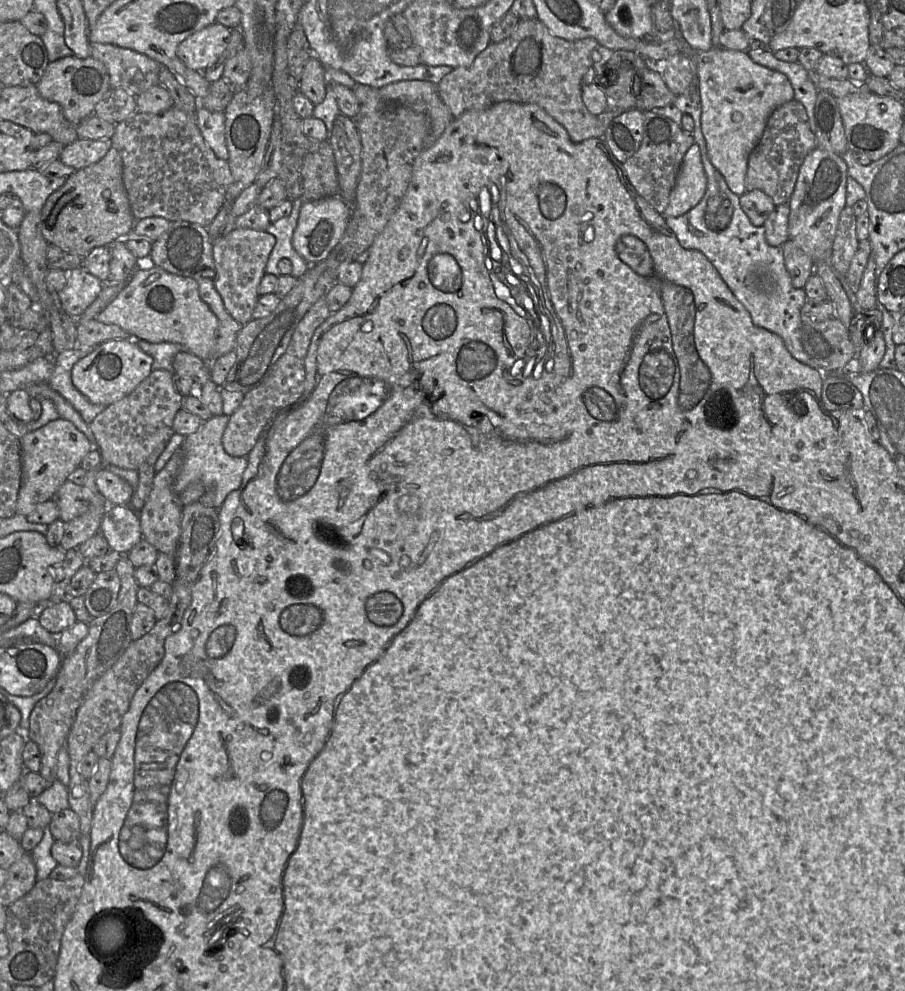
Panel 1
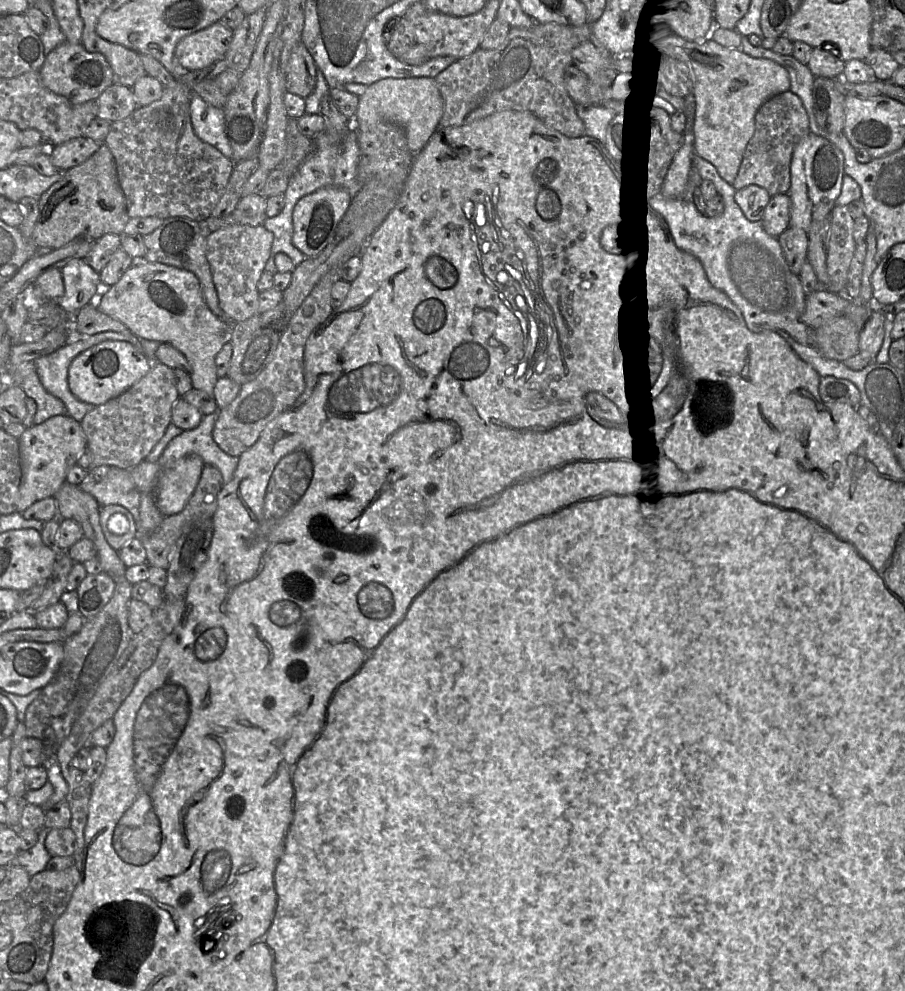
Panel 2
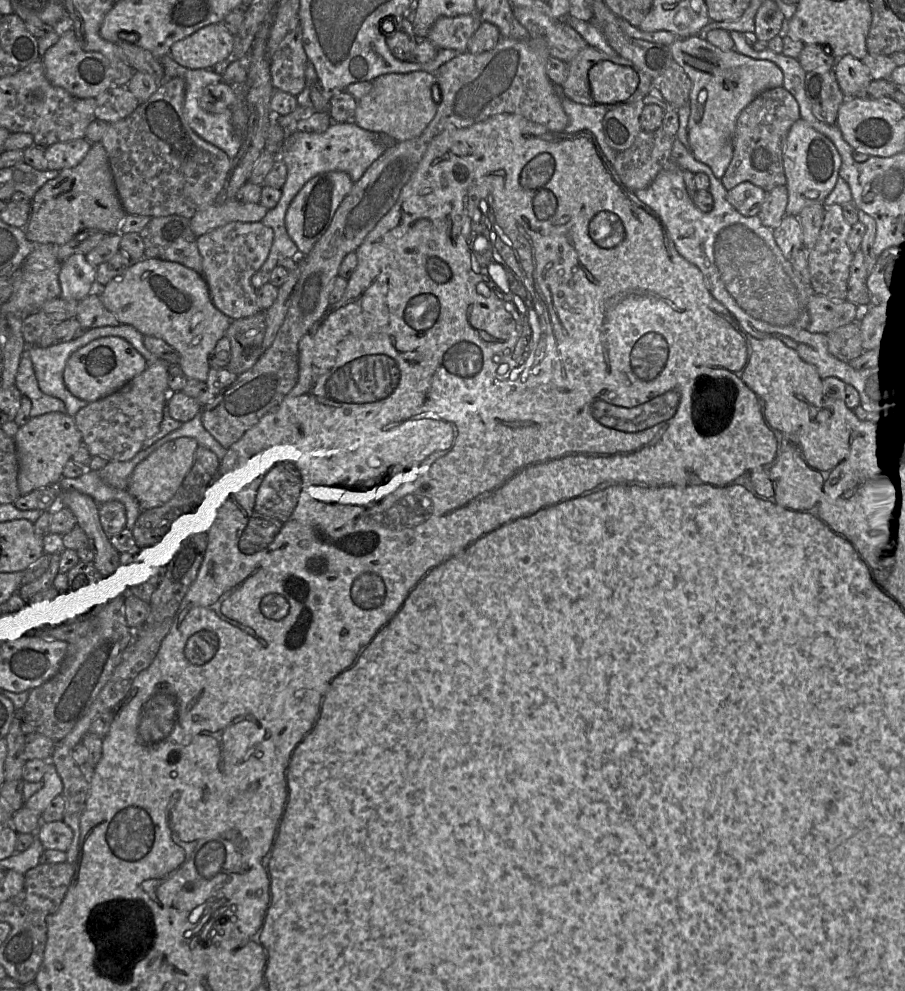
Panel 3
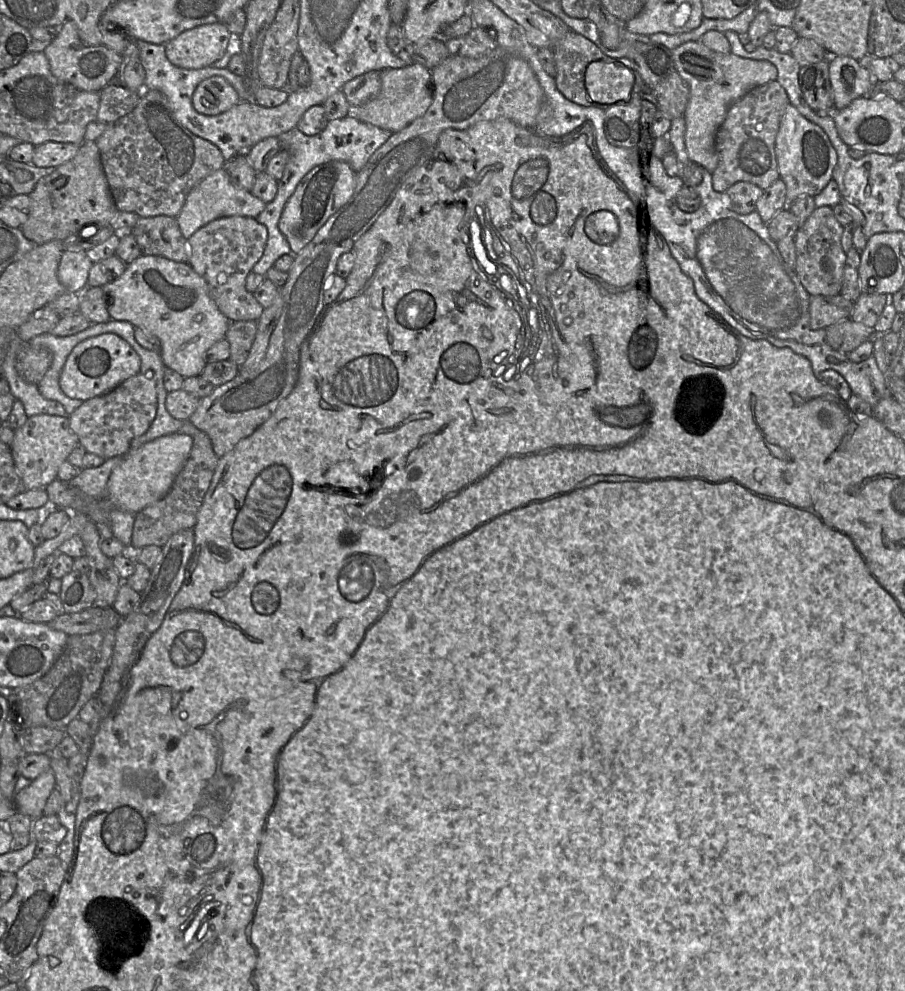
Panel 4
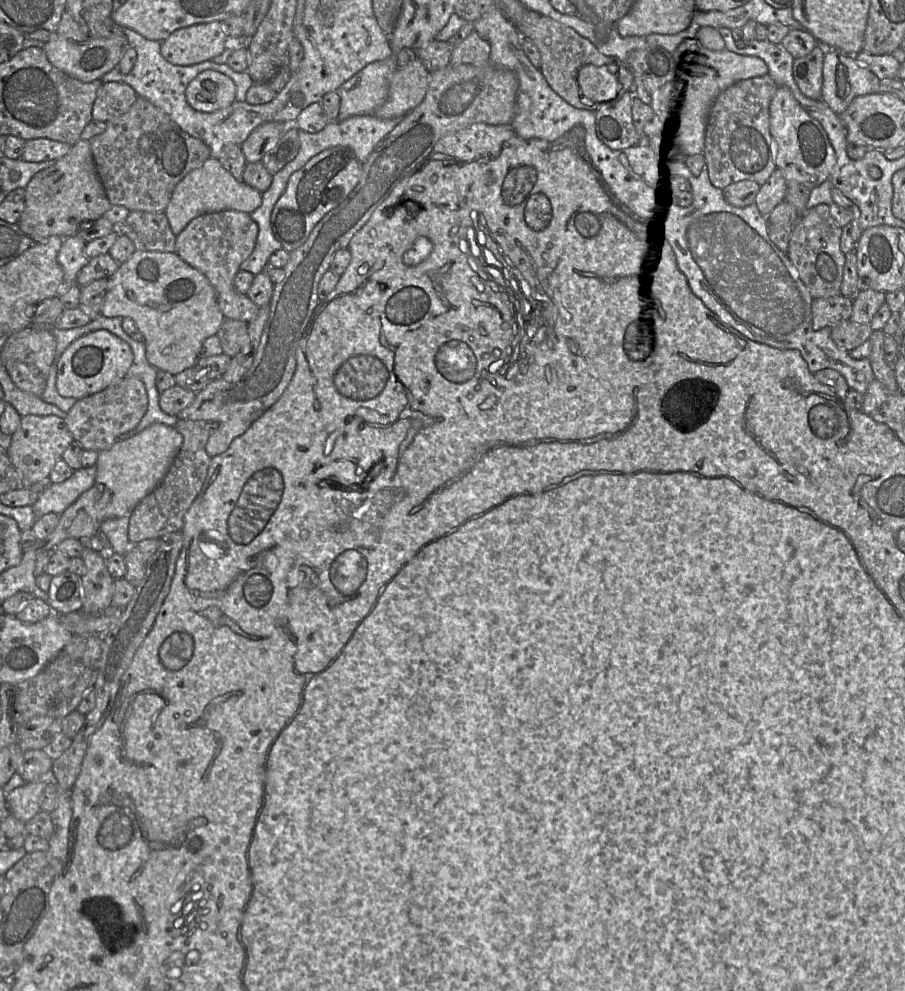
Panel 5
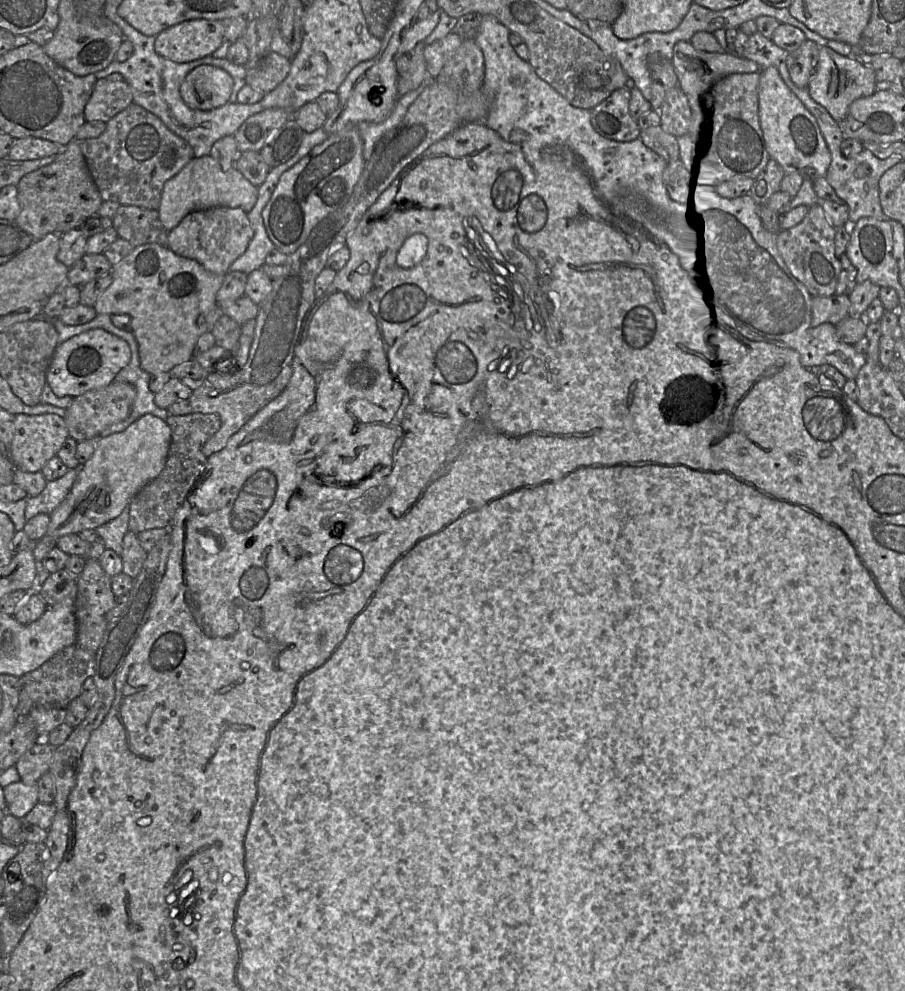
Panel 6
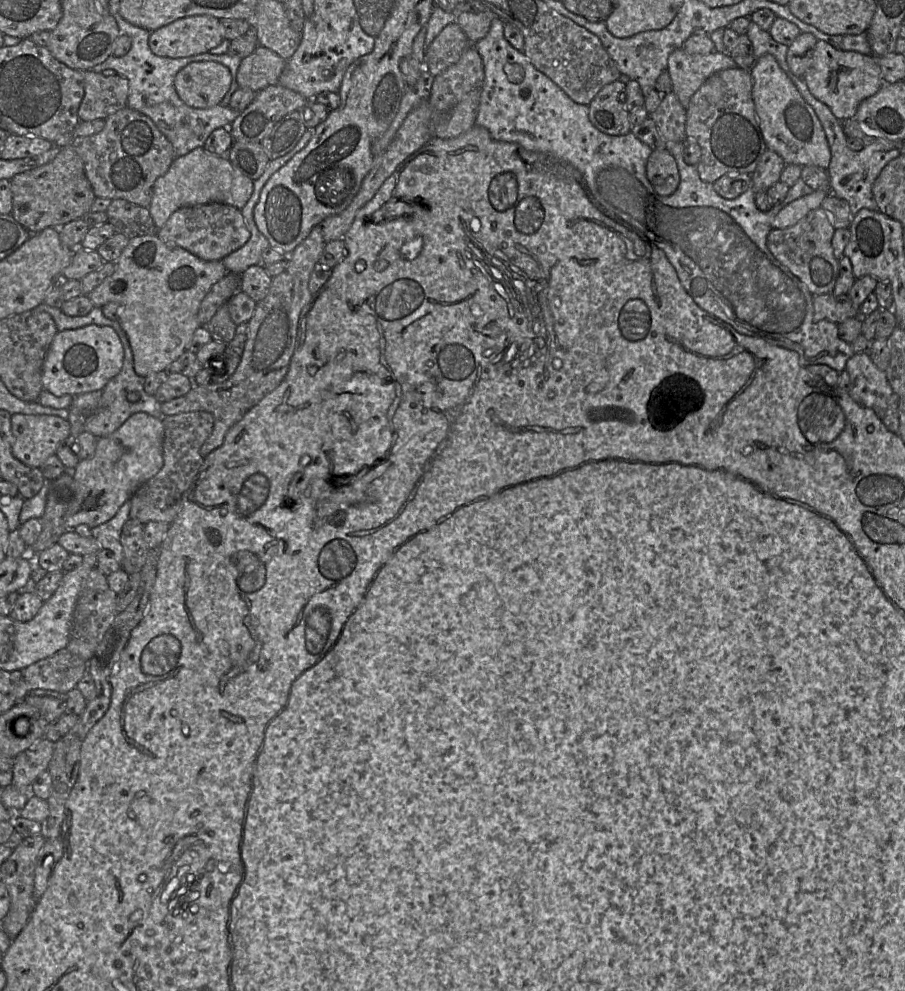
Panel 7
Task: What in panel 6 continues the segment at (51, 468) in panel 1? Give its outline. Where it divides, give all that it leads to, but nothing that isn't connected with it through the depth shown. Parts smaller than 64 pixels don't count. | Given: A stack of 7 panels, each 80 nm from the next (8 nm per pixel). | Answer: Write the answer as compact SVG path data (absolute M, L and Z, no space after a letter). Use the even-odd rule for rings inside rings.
M17 414L15 415L15 432L9 447L9 459L16 468L27 472L39 472L44 465L63 446L69 437L65 419L57 414Z

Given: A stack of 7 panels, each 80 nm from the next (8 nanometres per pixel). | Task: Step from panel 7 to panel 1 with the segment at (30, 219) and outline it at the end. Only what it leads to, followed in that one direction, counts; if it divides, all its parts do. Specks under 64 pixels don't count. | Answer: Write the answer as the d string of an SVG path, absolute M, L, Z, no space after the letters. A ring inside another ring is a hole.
M111 148L99 162L78 169L68 176L65 184L48 197L42 208L41 232L46 241L60 247L65 253L84 259L96 247L110 247L115 241L125 239L137 220L131 212L122 172L121 156L115 148Z

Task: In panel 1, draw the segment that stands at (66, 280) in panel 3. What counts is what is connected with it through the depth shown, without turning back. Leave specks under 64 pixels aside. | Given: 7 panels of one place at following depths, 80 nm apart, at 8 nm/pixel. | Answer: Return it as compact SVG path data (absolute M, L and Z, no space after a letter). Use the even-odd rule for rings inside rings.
M83 266L67 270L67 282L58 293L64 310L79 318L101 293L104 283L90 274Z

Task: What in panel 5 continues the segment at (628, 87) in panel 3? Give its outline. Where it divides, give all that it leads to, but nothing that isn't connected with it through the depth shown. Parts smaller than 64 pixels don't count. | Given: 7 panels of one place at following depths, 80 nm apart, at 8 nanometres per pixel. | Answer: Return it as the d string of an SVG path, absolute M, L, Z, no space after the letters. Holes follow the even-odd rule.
M584 65L580 68L577 83L583 95L593 102L606 103L620 97L617 75L606 66Z

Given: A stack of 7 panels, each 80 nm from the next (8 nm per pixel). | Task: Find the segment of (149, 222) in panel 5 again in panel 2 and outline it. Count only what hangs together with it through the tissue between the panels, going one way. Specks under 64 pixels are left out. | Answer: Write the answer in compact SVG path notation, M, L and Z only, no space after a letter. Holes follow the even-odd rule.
M187 217L165 218L163 219L162 224L152 233L148 235L142 235L144 236L144 243L146 246L145 258L148 262L157 262L169 266L174 266L180 269L190 271L193 274L195 274L200 282L202 295L207 306L209 307L211 312L226 325L228 332L228 341L229 341L229 334L235 324L235 321L229 319L219 306L217 291L213 283L210 265L206 257L206 235L207 234L204 234L203 231L201 230L199 222L195 220L189 219Z

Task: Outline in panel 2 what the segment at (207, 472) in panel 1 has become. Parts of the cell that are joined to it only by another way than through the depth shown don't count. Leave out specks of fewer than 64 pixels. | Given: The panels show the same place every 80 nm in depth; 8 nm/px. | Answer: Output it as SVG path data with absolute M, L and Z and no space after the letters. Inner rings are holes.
M216 411L203 416L196 428L183 431L168 443L158 460L160 473L185 456L198 455L204 465L214 466L220 471L223 485L232 480L239 457L225 453L213 439L212 432L217 415Z

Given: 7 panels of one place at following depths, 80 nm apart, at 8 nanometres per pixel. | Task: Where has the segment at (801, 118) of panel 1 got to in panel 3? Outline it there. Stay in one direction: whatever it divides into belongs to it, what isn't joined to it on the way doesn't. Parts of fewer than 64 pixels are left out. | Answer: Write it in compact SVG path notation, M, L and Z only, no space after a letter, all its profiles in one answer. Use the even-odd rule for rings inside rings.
M784 87L765 90L747 105L737 118L732 137L732 160L722 179L720 179L725 189L730 191L743 182L750 182L762 188L765 192L769 192L778 186L786 185L786 176L783 167L783 151L790 128L800 118L798 102Z

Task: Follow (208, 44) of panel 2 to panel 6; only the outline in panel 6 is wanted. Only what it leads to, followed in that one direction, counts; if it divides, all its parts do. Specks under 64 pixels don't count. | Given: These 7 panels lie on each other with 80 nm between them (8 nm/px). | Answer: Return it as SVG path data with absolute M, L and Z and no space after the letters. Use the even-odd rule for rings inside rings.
M194 19L160 32L155 37L154 48L158 55L184 63L212 56L225 40L219 20Z

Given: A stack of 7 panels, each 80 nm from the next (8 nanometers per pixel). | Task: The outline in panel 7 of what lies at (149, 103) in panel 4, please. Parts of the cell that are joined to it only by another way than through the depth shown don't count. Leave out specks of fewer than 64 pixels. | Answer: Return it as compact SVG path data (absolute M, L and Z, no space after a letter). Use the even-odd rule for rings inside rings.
M125 107L106 118L105 127L90 136L78 136L71 142L84 164L85 175L96 197L123 199L149 208L153 186L176 158L173 146L146 115Z

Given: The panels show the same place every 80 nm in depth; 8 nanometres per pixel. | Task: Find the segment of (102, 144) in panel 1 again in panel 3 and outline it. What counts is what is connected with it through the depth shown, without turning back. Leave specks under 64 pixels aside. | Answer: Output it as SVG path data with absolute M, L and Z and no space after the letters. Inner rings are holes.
M86 138L55 143L44 149L48 170L61 171L77 166L86 156L92 143Z

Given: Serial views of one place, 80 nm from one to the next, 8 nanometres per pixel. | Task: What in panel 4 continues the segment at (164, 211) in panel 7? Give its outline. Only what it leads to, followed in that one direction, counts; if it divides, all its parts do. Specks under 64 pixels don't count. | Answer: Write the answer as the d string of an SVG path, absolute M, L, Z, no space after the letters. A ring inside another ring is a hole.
M221 168L207 176L189 192L176 219L183 236L188 239L202 226L218 218L245 216L255 219L265 206L266 203L239 187L228 172Z

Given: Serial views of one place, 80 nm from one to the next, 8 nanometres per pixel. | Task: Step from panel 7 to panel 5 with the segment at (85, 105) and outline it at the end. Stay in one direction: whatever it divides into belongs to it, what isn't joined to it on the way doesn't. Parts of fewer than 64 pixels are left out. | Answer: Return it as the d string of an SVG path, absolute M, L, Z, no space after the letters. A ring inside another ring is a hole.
M124 82L102 83L92 108L93 120L108 122L126 113L139 96Z

